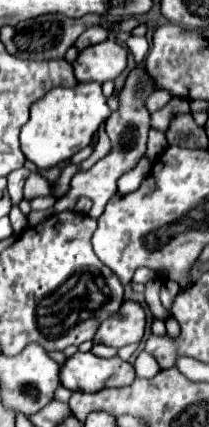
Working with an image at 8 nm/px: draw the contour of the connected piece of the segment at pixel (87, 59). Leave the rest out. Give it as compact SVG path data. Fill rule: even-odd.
M108 38L78 52L78 58L74 60L72 68L78 82L102 84L108 80L116 80L126 70L126 64L126 48L120 46L116 40Z

